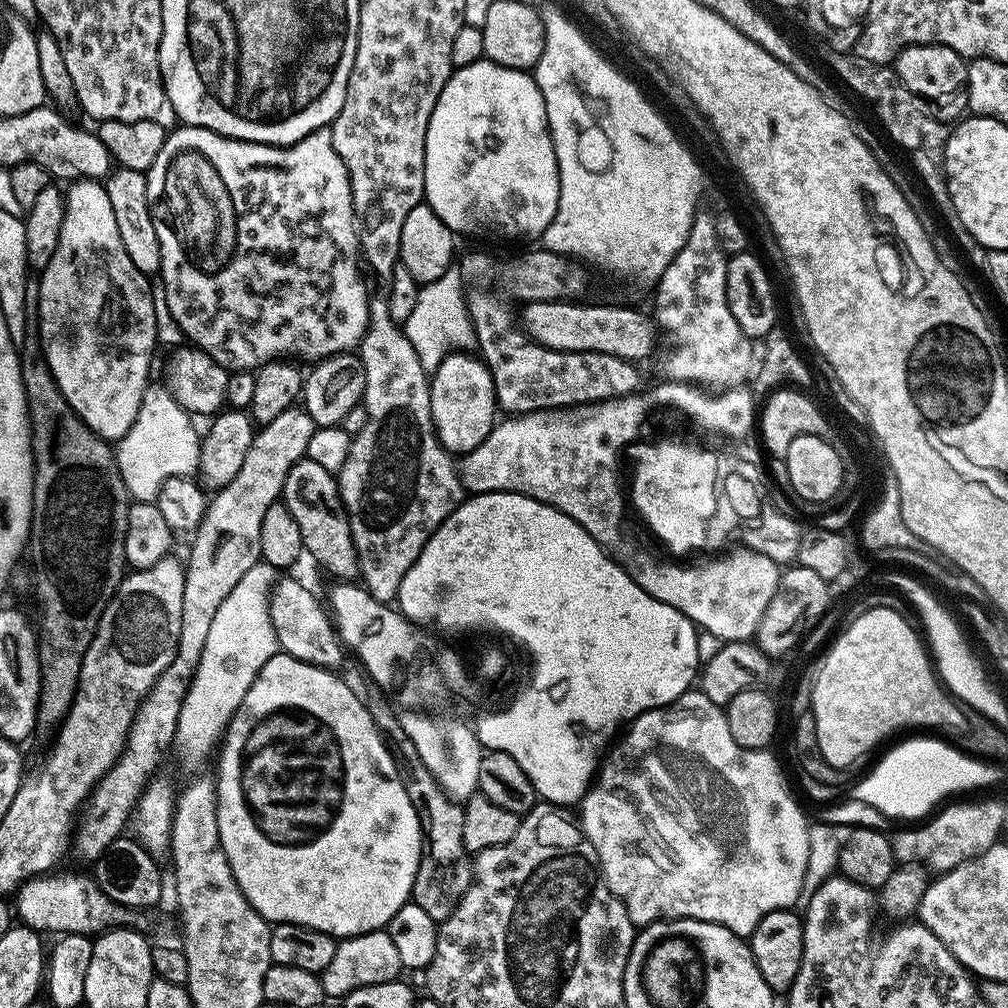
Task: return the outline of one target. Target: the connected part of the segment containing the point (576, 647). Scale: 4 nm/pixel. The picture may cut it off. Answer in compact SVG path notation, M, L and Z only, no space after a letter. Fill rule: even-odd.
M481 492L469 495L461 502L445 518L442 526L438 526L438 530L434 530L434 534L426 542L422 554L418 554L414 566L410 566L410 570L406 570L406 578L402 578L398 597L398 611L400 615L417 625L419 625L418 623L424 624L427 620L433 620L440 628L468 628L471 624L472 627L478 626L483 620L489 620L491 627L500 624L500 632L503 628L518 630L523 634L524 640L528 640L528 644L532 644L532 648L536 648L536 660L540 660L536 688L532 688L532 692L528 692L528 696L524 696L524 700L520 700L520 704L516 704L516 708L512 708L512 712L504 712L504 716L492 716L492 720L477 719L474 731L481 749L510 754L510 758L514 758L514 762L518 762L518 766L522 766L522 770L526 770L526 778L530 778L530 782L535 786L537 797L552 806L579 805L583 801L584 795L588 793L602 763L602 757L609 745L613 743L617 733L629 722L636 719L638 710L647 710L653 707L657 703L656 696L675 698L689 691L697 679L698 669L702 664L700 644L696 641L697 625L687 620L674 606L666 606L662 602L658 602L658 598L646 594L646 590L642 590L642 586L634 583L619 563L600 547L600 543L590 534L586 534L586 530L582 530L582 526L578 526L578 522L574 522L574 518L562 514L558 509L552 508L548 504L543 504L517 492Z

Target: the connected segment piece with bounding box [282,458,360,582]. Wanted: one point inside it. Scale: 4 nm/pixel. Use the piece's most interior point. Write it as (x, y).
(312, 494)

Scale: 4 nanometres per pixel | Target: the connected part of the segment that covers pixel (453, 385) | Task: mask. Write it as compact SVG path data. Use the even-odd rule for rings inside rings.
M452 352L433 372L431 390L431 416L436 435L446 452L461 456L476 449L489 436L496 424L496 390L491 369L464 352Z

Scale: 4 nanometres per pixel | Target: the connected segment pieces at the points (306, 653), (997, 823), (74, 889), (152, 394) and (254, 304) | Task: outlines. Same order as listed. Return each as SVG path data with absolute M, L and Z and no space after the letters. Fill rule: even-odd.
M281 577L273 587L269 599L272 625L276 631L277 645L287 655L307 664L329 670L339 669L344 660L345 645L342 643L329 613L320 608L317 598L300 582Z
M980 800L977 804L951 804L944 806L949 808L941 807L931 819L924 822L929 824L901 827L904 829L897 836L891 837L893 857L901 865L933 868L933 873L943 874L957 868L966 860L976 859L998 843L1001 839L1000 831L1004 828L1004 808L998 801Z
M45 874L24 881L15 893L15 911L27 927L41 934L56 932L69 936L87 936L106 932L121 926L135 925L137 913L131 908L116 904L88 876L56 876Z
M152 382L149 383L148 387L144 389L144 393L142 394L142 406L138 410L138 418L134 418L134 426L130 426L130 430L128 433L126 433L126 435L123 436L123 438L121 438L121 440L118 442L118 447L115 449L116 465L122 474L122 482L126 486L128 495L133 501L139 502L141 504L155 504L158 497L160 497L160 491L166 482L166 478L174 478L175 476L188 478L191 477L193 473L197 471L197 469L199 469L201 437L198 435L198 432L196 436L196 428L194 425L192 425L192 420L193 417L180 403L178 403L177 400L173 398L173 396L168 393L168 389L164 387L163 383Z
M176 126L176 129L174 129L174 130L173 130L173 132L172 132L172 129L171 129L171 131L169 131L169 132L168 132L168 133L167 133L167 135L165 135L165 137L164 137L164 148L163 148L163 149L162 149L162 150L158 150L158 158L154 158L154 166L150 166L150 167L149 167L149 168L148 168L148 171L147 171L147 173L146 173L146 175L147 175L147 178L148 178L148 209L149 209L149 210L150 210L150 218L154 218L154 231L156 231L156 232L157 232L157 234L158 234L158 242L159 242L159 243L160 243L160 271L159 271L159 273L158 273L158 276L159 276L159 279L160 279L160 278L162 278L162 279L164 279L164 300L163 300L163 296L162 296L162 304L163 304L163 307L164 307L164 304L165 304L165 306L166 306L166 307L168 307L168 308L165 308L165 309L166 309L166 312L167 312L167 315L170 315L170 316L172 316L172 317L173 317L173 318L174 318L174 322L176 322L176 323L177 323L177 326L178 326L178 327L180 327L180 331L181 331L181 332L182 332L182 333L183 333L183 335L184 335L184 336L185 336L185 337L187 337L187 339L188 339L188 340L189 340L189 341L191 341L191 343L192 343L192 344L193 344L193 345L195 345L195 347L198 347L198 348L200 348L200 349L202 349L202 350L203 350L203 352L205 352L205 354L206 354L206 355L207 355L207 356L209 356L209 358L210 358L210 359L212 359L212 360L213 360L213 361L214 361L214 362L218 362L218 363L219 363L219 364L220 364L220 365L221 365L221 366L223 366L223 367L224 367L224 368L226 368L226 369L229 369L229 370L255 370L255 369L257 369L257 368L259 368L259 367L260 367L260 365L261 365L261 364L270 364L270 363L273 363L273 362L276 362L276 361L279 361L279 360L280 360L280 359L281 359L281 358L292 358L292 357L288 357L288 356L301 356L301 358L302 358L302 359L304 359L304 360L312 360L312 361L311 361L311 362L319 362L319 361L321 361L321 360L323 360L323 359L324 359L324 358L325 358L325 357L329 357L329 356L336 356L336 355L338 355L338 354L340 354L340 353L351 353L351 352L352 352L352 351L353 351L353 349L355 349L355 348L356 348L356 347L357 347L357 345L359 345L359 343L360 343L360 341L361 341L361 340L363 340L363 339L364 339L364 333L365 333L365 332L367 332L367 331L368 331L368 329L369 329L369 327L370 327L370 311L369 311L369 312L368 312L368 288L367 288L367 286L366 286L366 285L364 285L364 280L363 280L363 278L362 278L362 277L360 277L360 264L361 264L361 265L362 265L362 245L361 245L361 242L360 242L360 232L359 232L359 231L358 231L358 217L357 217L357 215L356 215L356 207L355 207L355 206L353 206L353 205L352 205L352 179L351 179L351 178L350 178L350 177L349 177L349 176L348 176L348 171L347 171L347 170L346 170L346 166L345 166L345 165L344 165L344 160L343 160L343 159L342 159L342 158L341 158L341 156L340 156L340 155L339 155L339 154L338 154L338 150L334 150L334 146L333 146L333 145L332 145L332 130L331 130L331 127L327 127L327 128L319 128L319 129L318 129L318 130L314 130L314 131L313 131L313 132L311 132L311 134L309 134L309 136L307 136L307 137L306 137L306 138L302 138L302 139L301 139L301 140L300 140L300 141L299 141L299 142L298 142L298 143L297 143L297 144L294 144L294 145L291 145L291 146L281 146L281 145L278 145L278 144L255 144L255 143L254 143L254 142L250 142L250 141L249 141L249 140L231 140L231 139L230 139L230 137L228 137L228 136L220 136L220 135L218 135L218 134L217 134L217 133L216 133L216 132L215 132L215 131L214 131L214 130L206 130L206 129L205 129L205 128L194 128L194 127L191 127L191 126Z

